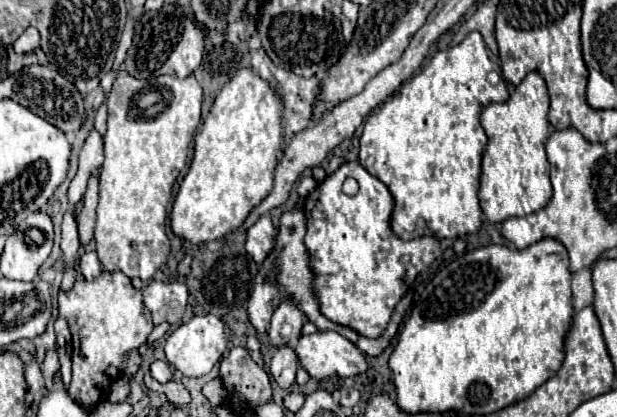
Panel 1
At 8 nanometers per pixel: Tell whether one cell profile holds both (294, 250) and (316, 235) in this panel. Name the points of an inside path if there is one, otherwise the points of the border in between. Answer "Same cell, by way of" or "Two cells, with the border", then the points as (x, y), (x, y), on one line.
Two cells, with the border (304, 211), (307, 219), (307, 233), (304, 241), (305, 246), (307, 246), (308, 255), (311, 257), (312, 273), (315, 273), (313, 285)

